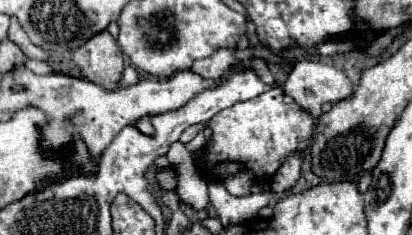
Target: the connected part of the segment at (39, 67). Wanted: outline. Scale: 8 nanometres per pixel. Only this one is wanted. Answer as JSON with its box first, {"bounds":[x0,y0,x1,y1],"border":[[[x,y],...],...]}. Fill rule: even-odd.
{"bounds":[23,60,57,74],"border":[[[27,60],[23,66],[29,68],[29,70],[33,70],[35,74],[49,74],[51,70],[57,70],[55,66],[47,64],[47,62],[41,62],[41,60]]]}

